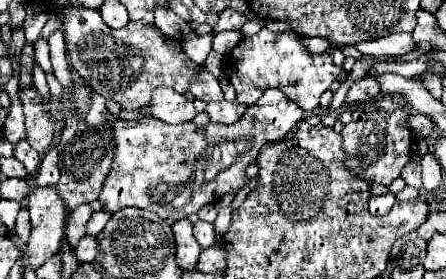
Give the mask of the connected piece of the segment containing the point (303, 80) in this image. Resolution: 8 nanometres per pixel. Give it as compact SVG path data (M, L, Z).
M261 28L255 36L243 38L229 54L225 76L237 92L237 102L251 106L267 88L279 88L289 100L293 100L307 114L319 106L321 94L331 86L333 80L345 80L345 70L337 68L331 54L311 54L303 38L293 30L269 32Z

